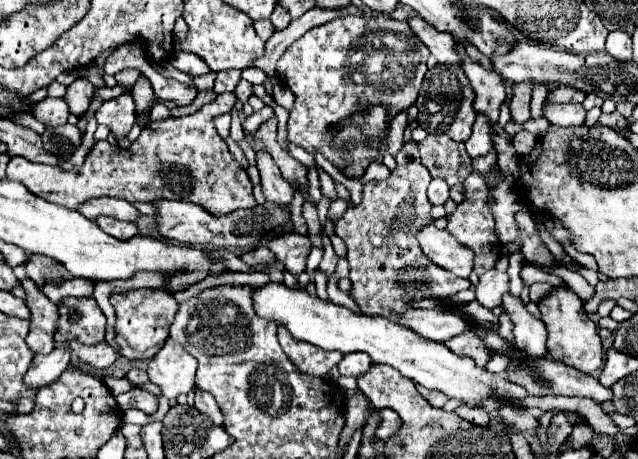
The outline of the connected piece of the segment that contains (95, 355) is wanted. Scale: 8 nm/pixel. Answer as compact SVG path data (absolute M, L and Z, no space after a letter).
M71 342L71 348L77 352L77 358L93 368L109 368L115 360L117 360L117 354L105 344L105 342L99 342L95 346L85 346L85 344L79 344L79 342Z

